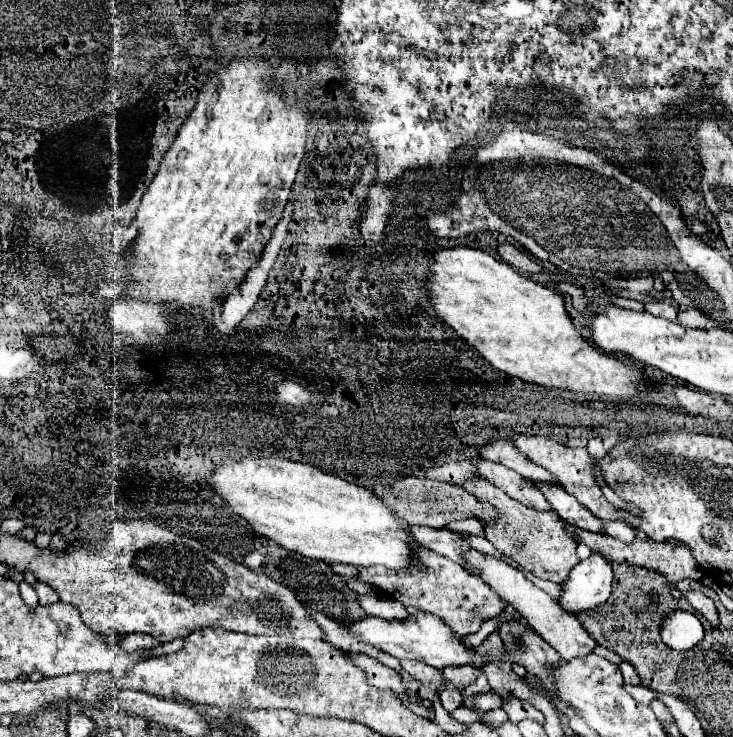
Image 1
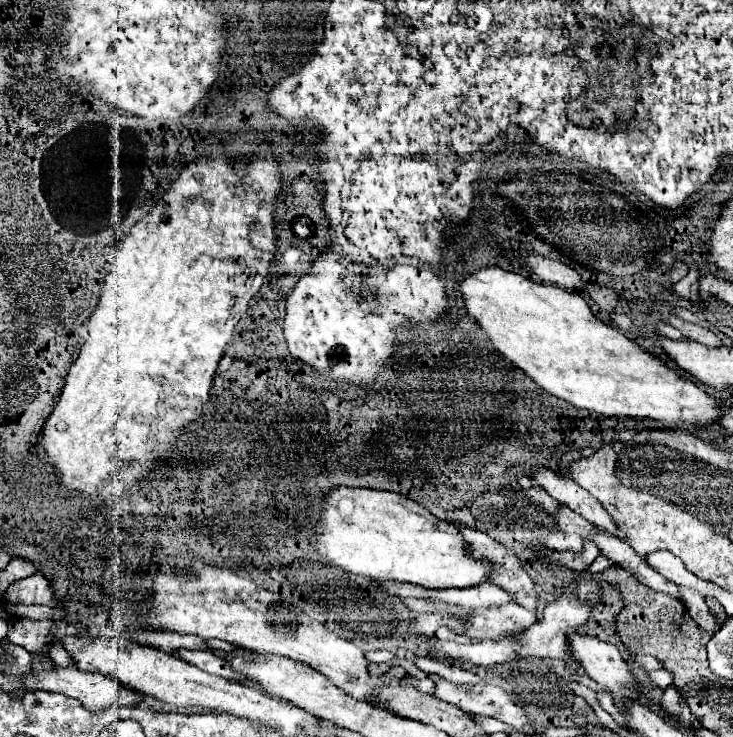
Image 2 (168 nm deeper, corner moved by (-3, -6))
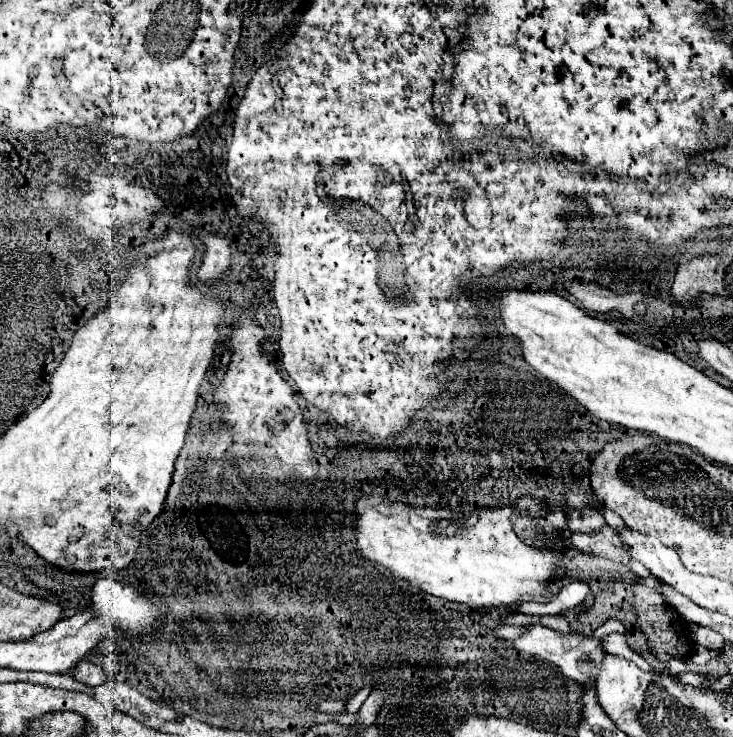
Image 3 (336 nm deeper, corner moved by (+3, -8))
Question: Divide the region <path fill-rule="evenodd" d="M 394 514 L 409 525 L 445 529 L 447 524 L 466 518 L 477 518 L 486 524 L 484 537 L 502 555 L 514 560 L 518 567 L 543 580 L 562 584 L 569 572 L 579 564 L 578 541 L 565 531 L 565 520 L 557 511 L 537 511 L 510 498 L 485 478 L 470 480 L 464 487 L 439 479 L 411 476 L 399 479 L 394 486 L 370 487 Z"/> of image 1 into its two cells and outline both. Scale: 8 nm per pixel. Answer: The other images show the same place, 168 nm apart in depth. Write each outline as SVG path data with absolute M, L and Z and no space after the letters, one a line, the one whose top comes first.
M411 476L399 479L394 486L388 488L378 486L370 489L375 495L381 497L389 508L392 508L394 514L407 521L409 525L445 529L447 524L466 518L477 518L488 525L496 525L500 521L498 509L491 504L480 503L464 487L439 479Z
M485 478L470 480L465 490L475 496L480 503L489 503L498 509L500 521L496 525L486 524L484 537L497 548L502 555L514 560L518 567L529 571L543 580L562 584L569 572L579 564L578 541L565 531L565 520L557 511L537 511L510 498Z

